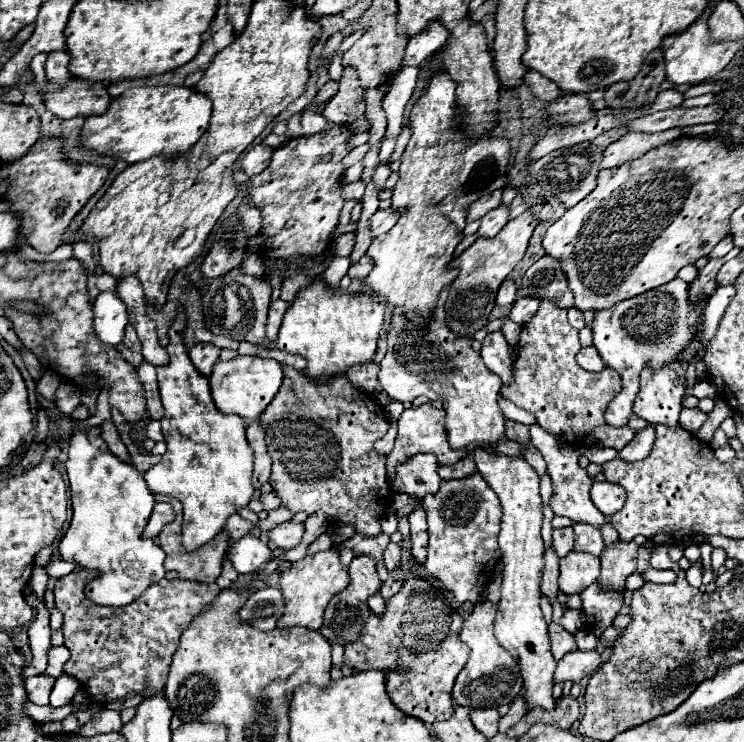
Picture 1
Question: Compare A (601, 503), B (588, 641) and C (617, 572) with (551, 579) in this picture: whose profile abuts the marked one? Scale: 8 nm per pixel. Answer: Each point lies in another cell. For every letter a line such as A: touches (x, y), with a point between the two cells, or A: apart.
A: apart
B: apart
C: apart

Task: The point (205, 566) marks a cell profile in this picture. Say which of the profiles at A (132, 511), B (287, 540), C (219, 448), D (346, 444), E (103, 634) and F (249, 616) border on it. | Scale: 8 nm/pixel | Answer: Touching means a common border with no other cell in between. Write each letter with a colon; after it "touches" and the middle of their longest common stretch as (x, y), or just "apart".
A: touches (164, 557)
B: apart
C: touches (201, 546)
D: apart
E: touches (196, 581)
F: apart

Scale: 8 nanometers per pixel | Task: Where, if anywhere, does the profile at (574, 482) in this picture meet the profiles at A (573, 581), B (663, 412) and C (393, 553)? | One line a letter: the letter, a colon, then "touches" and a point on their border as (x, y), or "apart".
A: apart
B: apart
C: apart

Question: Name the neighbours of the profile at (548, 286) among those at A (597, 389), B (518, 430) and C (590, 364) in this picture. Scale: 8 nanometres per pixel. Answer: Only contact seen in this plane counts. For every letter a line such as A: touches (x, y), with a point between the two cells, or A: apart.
A: touches (555, 303)
B: apart
C: apart

